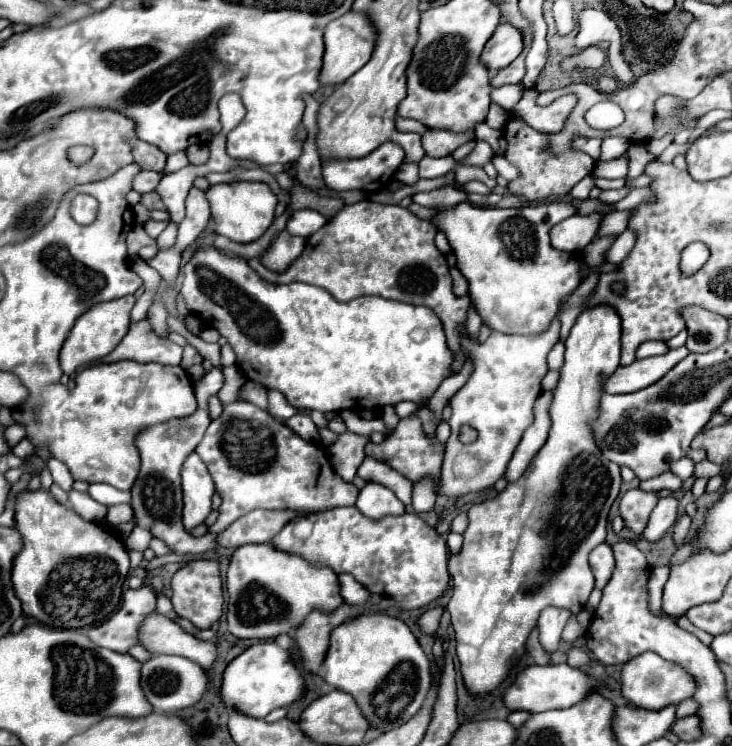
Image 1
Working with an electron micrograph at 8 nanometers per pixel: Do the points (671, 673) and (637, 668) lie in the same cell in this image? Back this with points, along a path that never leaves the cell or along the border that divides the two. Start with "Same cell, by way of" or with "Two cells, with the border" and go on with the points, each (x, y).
Same cell, by way of (654, 670)

